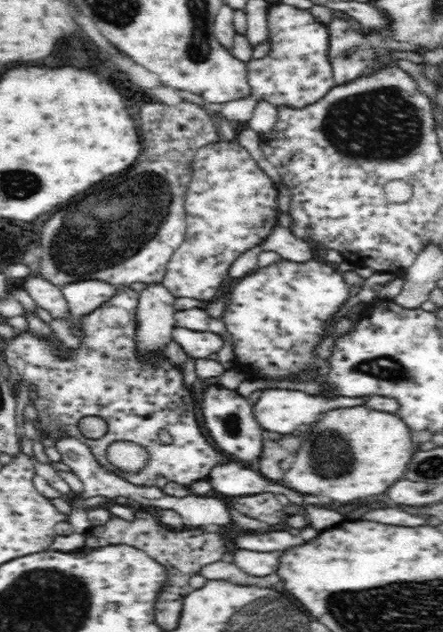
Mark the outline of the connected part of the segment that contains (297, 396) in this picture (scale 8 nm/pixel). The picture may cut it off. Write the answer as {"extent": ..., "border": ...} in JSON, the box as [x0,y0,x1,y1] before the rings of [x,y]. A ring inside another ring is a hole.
{"extent":[252,389,368,436],"border":[[[264,389],[258,401],[253,404],[252,412],[254,413],[254,417],[256,417],[256,421],[260,423],[260,427],[264,430],[290,436],[298,426],[310,424],[311,421],[318,420],[326,411],[337,408],[360,406],[363,405],[366,400],[368,400],[368,396],[360,396],[360,398],[338,396],[338,400],[326,400],[326,398],[306,395],[306,392],[302,392],[302,390]]]}

